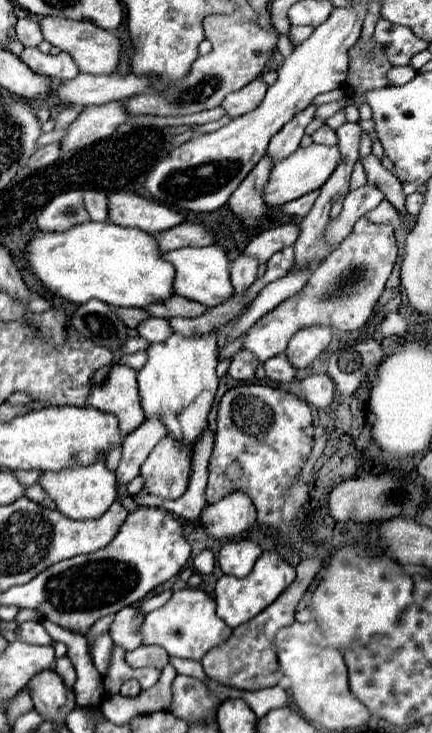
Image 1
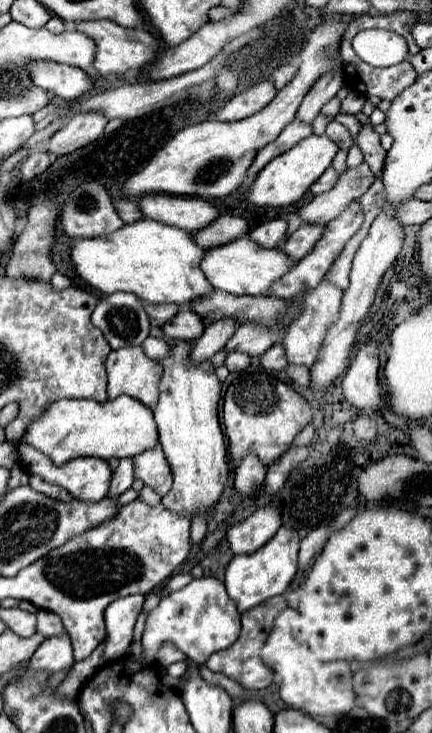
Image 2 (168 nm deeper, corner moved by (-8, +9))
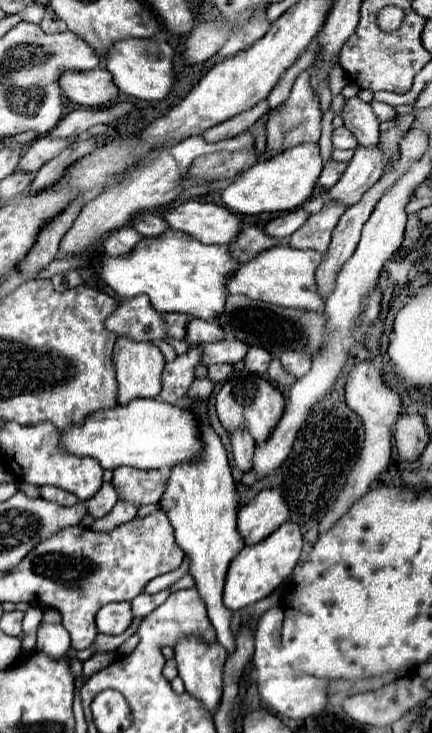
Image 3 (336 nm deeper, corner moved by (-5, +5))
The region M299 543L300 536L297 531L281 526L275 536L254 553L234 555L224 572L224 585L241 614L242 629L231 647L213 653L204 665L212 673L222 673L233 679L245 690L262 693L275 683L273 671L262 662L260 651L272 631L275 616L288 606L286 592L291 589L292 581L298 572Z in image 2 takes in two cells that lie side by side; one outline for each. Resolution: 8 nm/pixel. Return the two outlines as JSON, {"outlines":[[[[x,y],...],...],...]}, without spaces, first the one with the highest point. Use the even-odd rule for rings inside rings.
{"outlines":[[[[281,526],[275,536],[254,553],[234,555],[224,572],[224,585],[240,614],[253,610],[253,607],[291,589],[292,581],[298,572],[299,543],[300,536],[297,531]]],[[[286,593],[272,597],[272,599],[261,603],[260,606],[253,607],[253,610],[244,611],[240,617],[242,629],[239,637],[228,649],[210,655],[211,657],[204,665],[212,673],[222,673],[222,675],[239,683],[243,689],[254,691],[254,693],[262,693],[263,690],[275,683],[273,671],[269,670],[262,662],[260,651],[265,645],[267,636],[272,631],[275,616],[288,606],[285,598]]]]}

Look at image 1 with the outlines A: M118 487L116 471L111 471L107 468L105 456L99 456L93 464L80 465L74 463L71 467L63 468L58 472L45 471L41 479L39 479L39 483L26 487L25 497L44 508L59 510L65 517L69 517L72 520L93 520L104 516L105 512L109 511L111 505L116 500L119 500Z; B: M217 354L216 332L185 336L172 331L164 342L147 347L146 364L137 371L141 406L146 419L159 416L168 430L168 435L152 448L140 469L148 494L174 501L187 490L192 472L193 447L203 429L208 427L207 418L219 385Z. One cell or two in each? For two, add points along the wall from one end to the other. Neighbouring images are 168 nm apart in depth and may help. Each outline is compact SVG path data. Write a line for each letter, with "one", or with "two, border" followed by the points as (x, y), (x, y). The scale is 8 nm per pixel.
A: two, border (37, 483), (52, 499), (56, 508)
B: two, border (168, 435), (171, 434), (177, 439), (184, 441), (192, 448)

